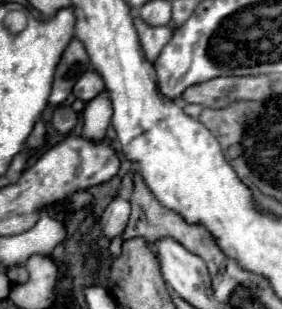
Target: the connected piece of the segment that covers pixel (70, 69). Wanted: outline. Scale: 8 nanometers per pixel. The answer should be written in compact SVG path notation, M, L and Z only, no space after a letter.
M72 39L68 47L62 53L62 59L56 67L54 83L52 83L52 93L50 93L50 105L60 105L72 91L74 83L78 81L80 75L84 75L90 69L90 59L88 53L82 45L80 39Z

